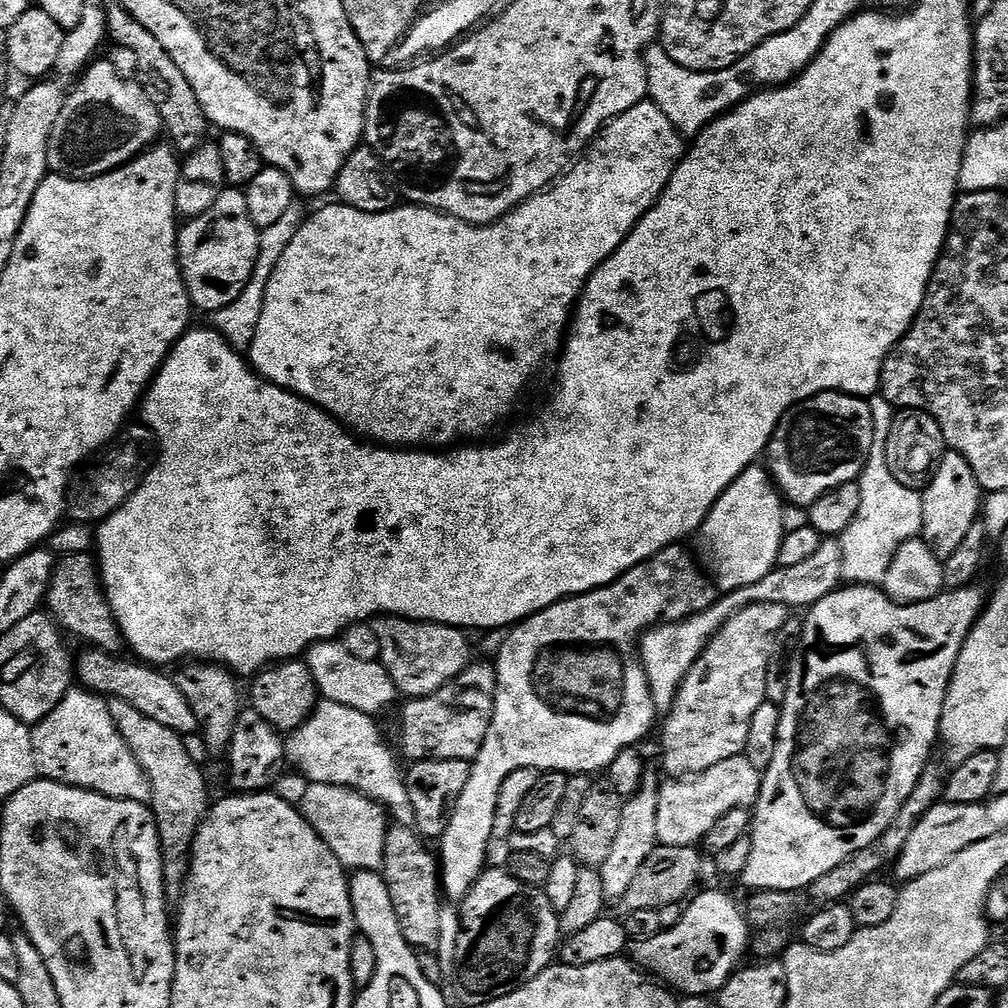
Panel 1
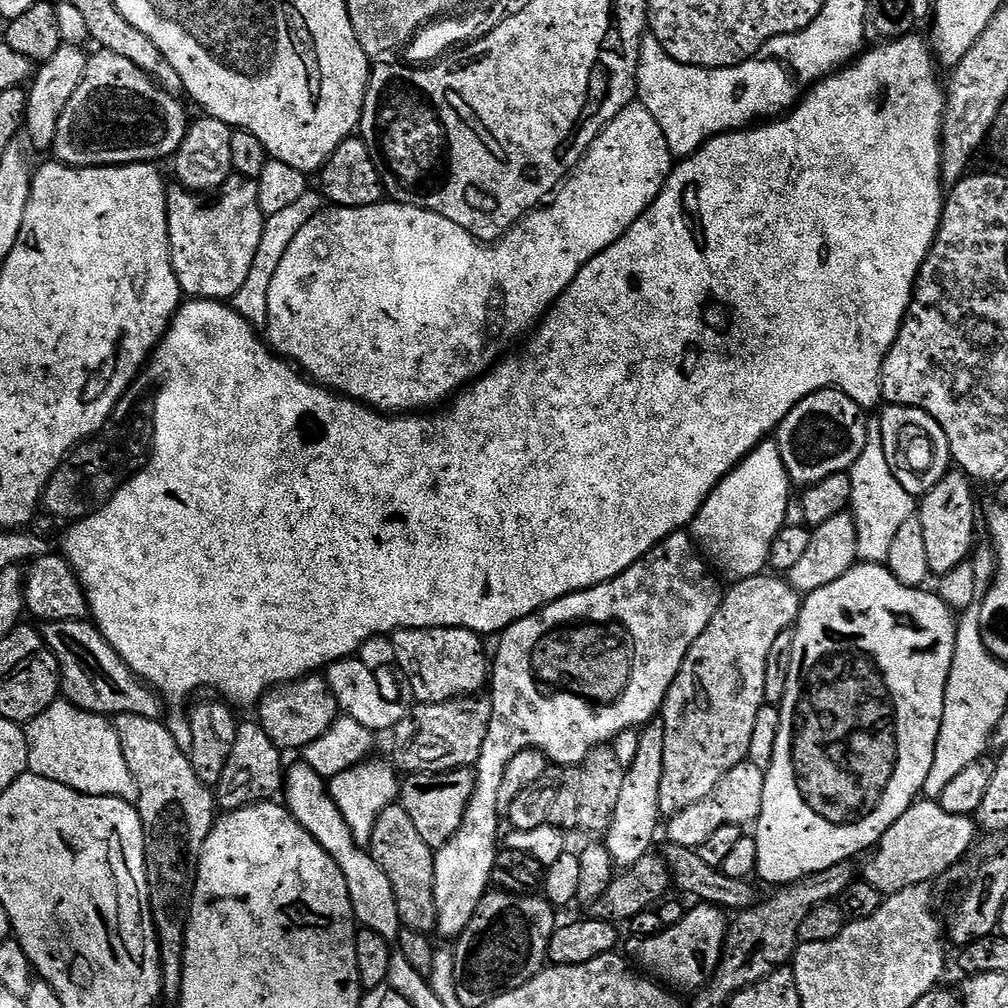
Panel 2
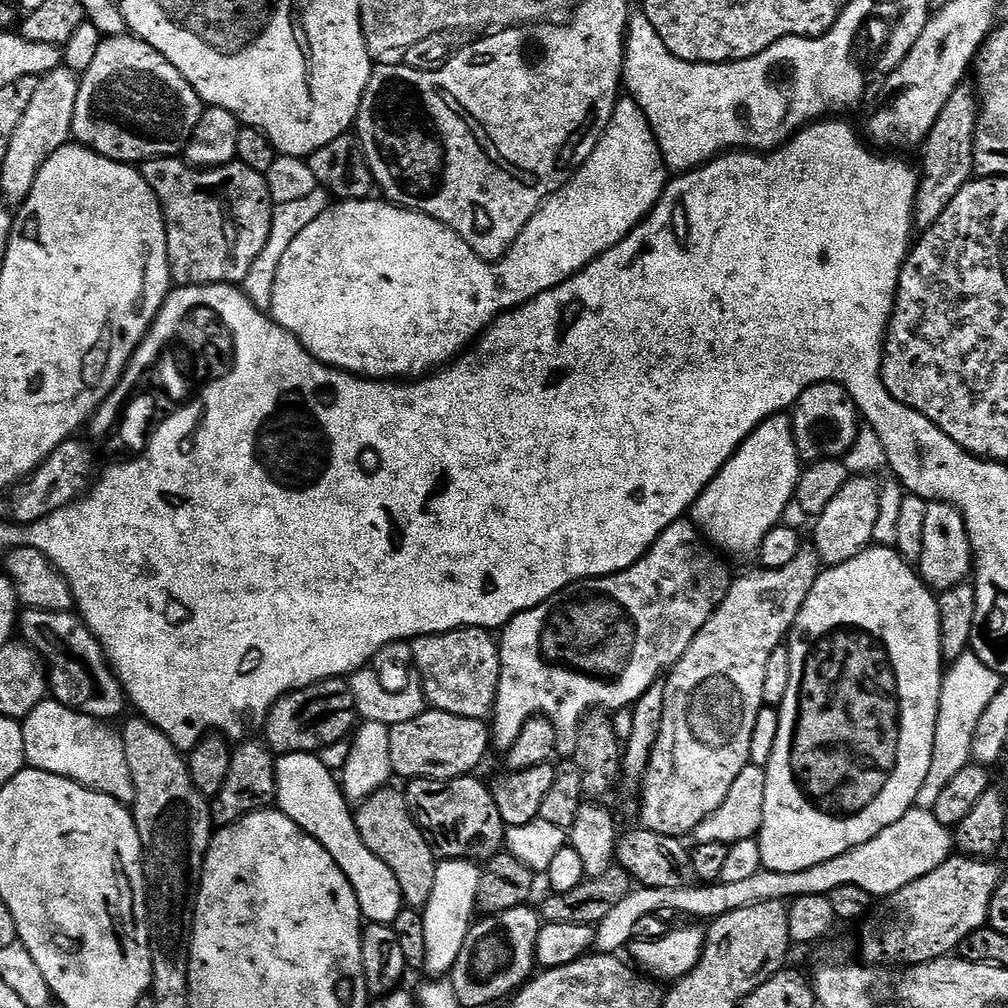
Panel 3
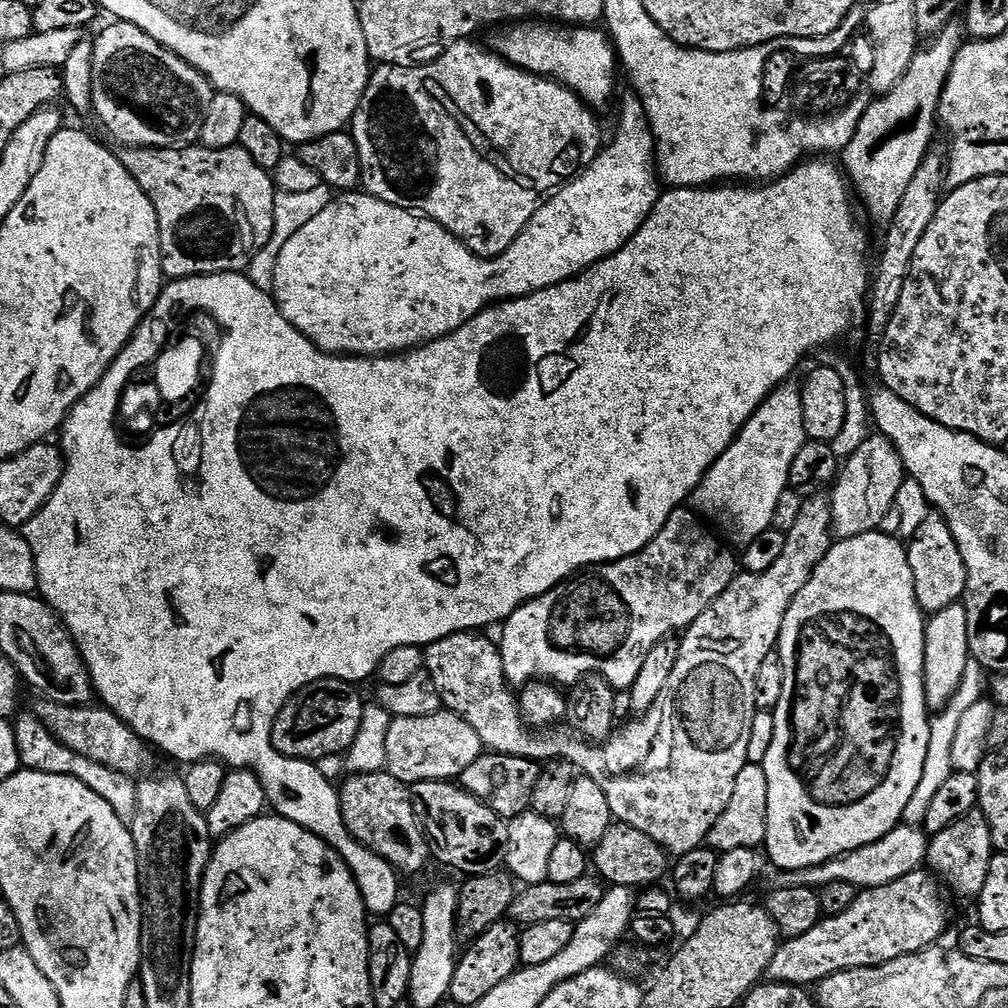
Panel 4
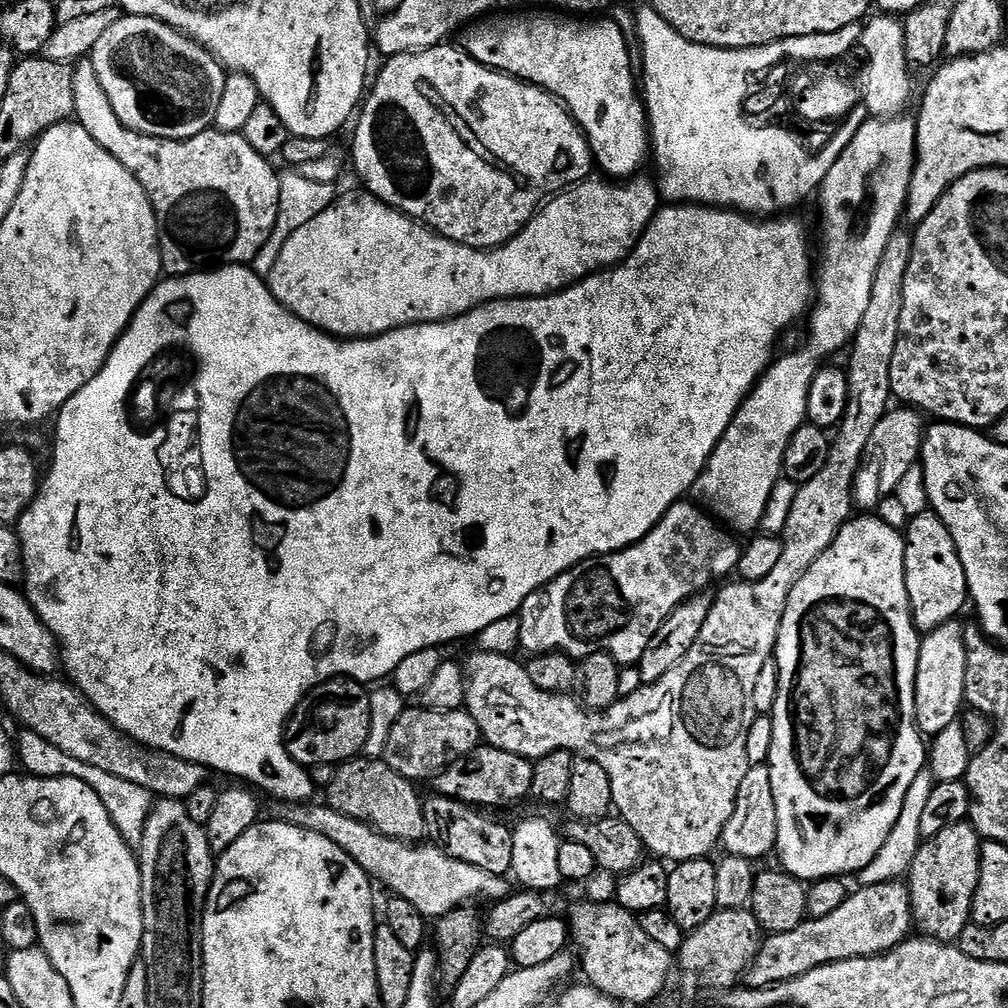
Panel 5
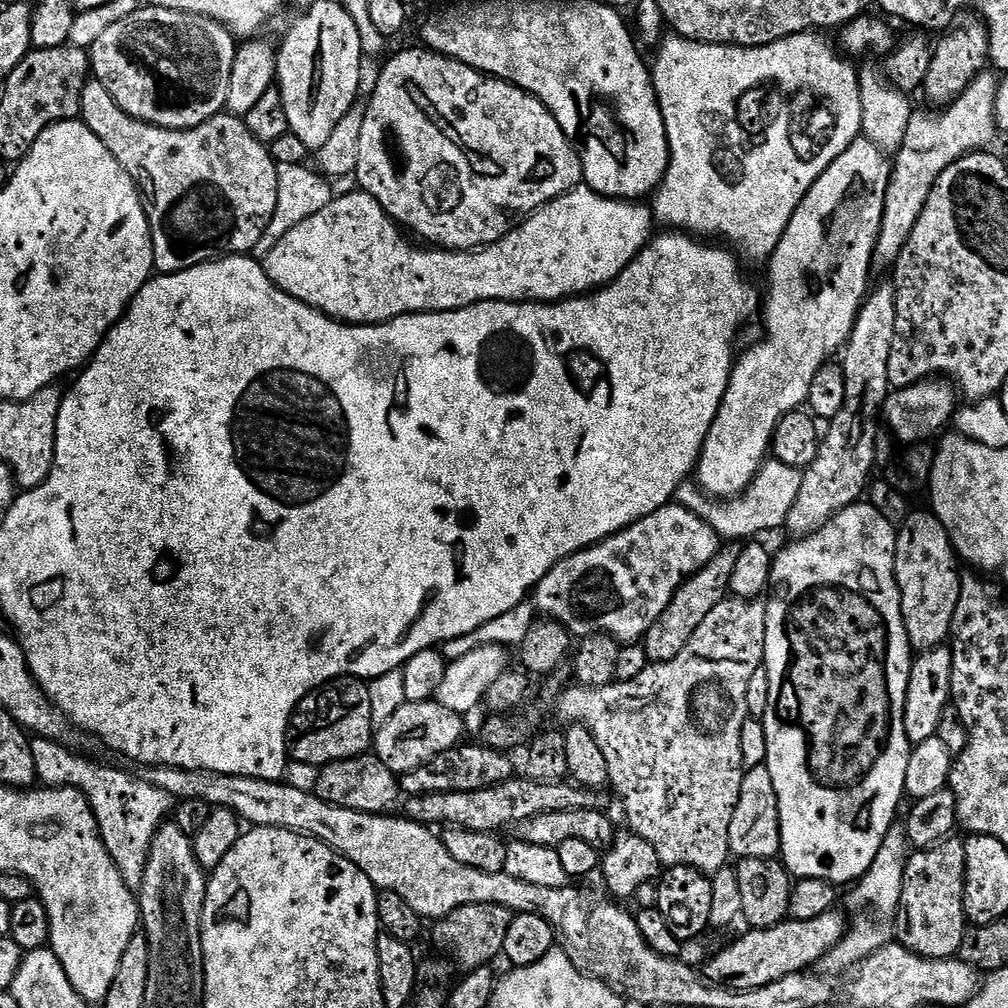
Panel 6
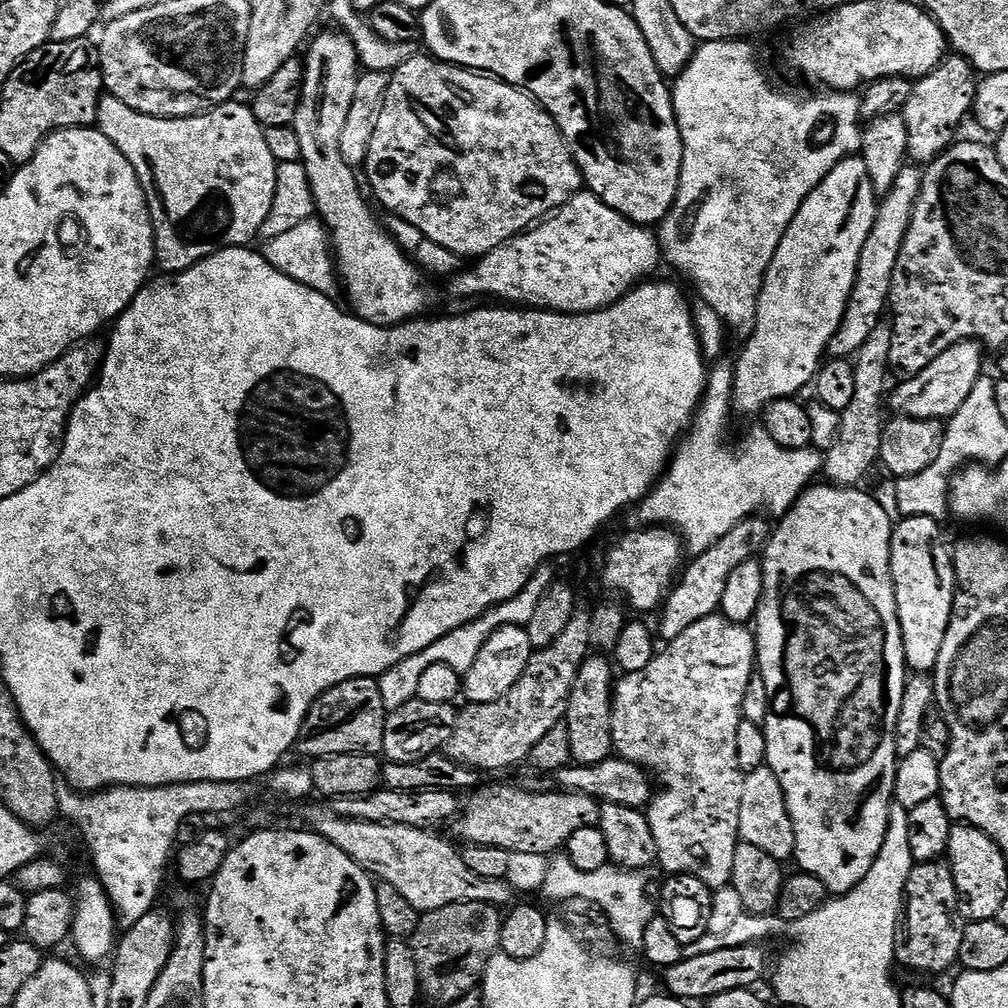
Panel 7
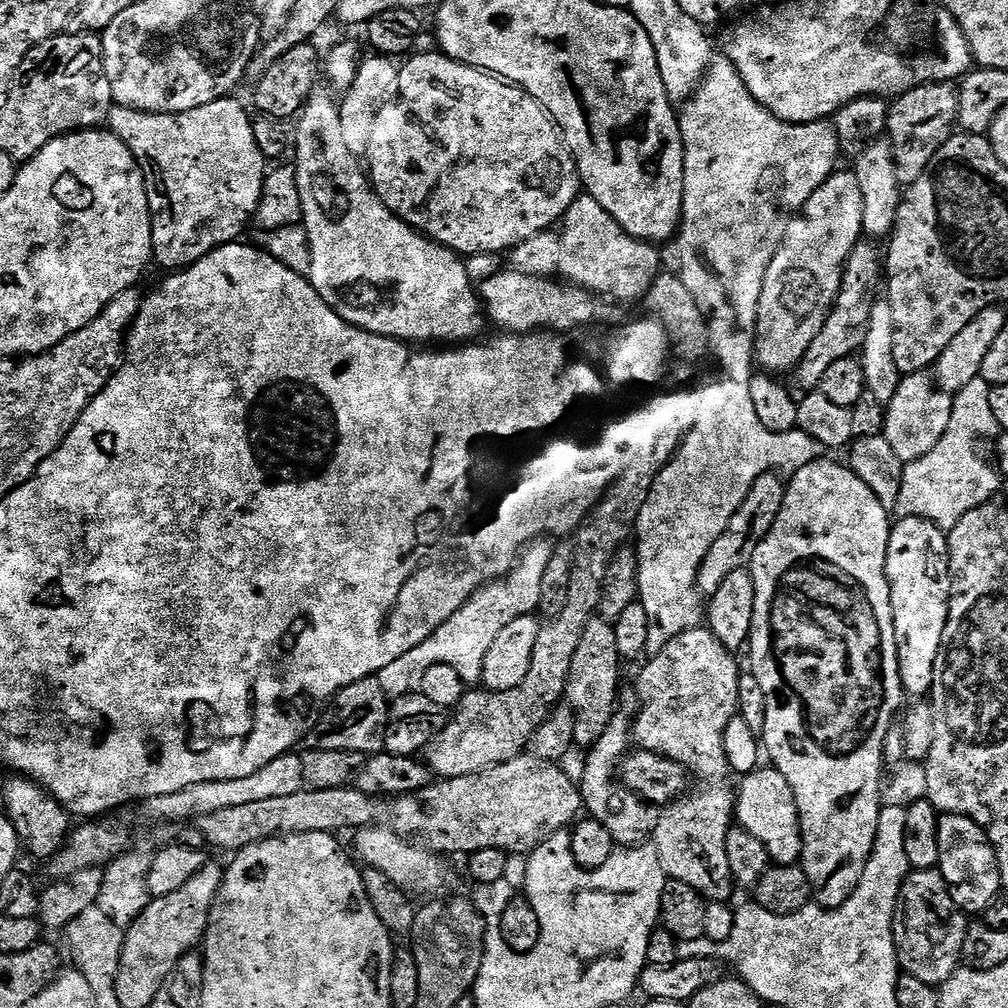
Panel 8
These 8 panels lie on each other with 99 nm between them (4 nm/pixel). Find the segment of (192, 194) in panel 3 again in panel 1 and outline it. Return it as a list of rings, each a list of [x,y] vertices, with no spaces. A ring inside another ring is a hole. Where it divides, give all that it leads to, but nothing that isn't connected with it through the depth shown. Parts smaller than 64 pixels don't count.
[[[225,187],[206,214],[191,217],[179,229],[176,254],[193,309],[211,314],[229,306],[246,288],[258,262],[261,229],[250,218],[247,191]]]

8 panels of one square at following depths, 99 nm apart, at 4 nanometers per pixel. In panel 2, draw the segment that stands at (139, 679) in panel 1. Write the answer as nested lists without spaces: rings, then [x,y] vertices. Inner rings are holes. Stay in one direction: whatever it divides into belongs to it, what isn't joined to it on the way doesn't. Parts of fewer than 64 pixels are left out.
[[[88,620],[47,622],[42,631],[44,640],[58,658],[63,699],[82,710],[109,718],[120,714],[142,714],[142,718],[158,720],[165,715],[166,705],[159,692],[132,673],[95,624]]]

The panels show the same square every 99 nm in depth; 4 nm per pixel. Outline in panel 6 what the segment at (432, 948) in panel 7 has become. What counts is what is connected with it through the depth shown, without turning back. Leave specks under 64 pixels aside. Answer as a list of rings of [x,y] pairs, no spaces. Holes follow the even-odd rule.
[[[474,902],[454,910],[431,925],[432,940],[445,957],[454,961],[457,969],[465,973],[475,968],[489,967],[495,956],[499,957],[506,946],[506,930],[510,930],[513,913],[506,906],[490,902]]]

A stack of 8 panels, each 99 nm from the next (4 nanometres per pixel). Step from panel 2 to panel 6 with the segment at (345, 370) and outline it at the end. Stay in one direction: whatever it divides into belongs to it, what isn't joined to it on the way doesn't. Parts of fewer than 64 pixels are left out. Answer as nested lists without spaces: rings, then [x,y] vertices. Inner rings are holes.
[[[577,186],[571,188],[566,194],[562,194],[557,200],[551,200],[544,207],[533,212],[531,216],[525,219],[523,224],[517,224],[512,231],[508,232],[498,242],[485,244],[475,250],[437,250],[432,246],[420,246],[424,248],[412,248],[412,244],[407,240],[409,237],[402,231],[401,225],[397,224],[391,216],[388,215],[377,200],[369,192],[355,190],[348,192],[345,196],[337,195],[326,206],[326,210],[318,210],[306,222],[301,222],[299,226],[294,226],[270,254],[266,254],[263,266],[264,272],[274,281],[279,288],[286,294],[298,298],[298,302],[306,302],[306,306],[317,308],[322,314],[332,317],[334,320],[345,324],[384,324],[387,320],[393,320],[399,316],[409,316],[415,312],[453,312],[459,308],[465,308],[478,302],[487,300],[511,300],[513,302],[555,302],[558,300],[567,300],[574,296],[582,296],[589,292],[595,292],[596,289],[611,284],[630,266],[630,262],[648,245],[649,240],[653,239],[652,224],[654,225],[654,213],[647,203],[629,202],[626,200],[612,200],[608,196],[598,194],[595,190],[587,186]]]

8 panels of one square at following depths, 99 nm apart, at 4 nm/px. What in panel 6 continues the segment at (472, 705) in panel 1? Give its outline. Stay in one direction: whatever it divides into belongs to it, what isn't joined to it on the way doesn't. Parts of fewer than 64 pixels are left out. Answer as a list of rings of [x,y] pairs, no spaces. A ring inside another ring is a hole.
[[[435,699],[417,704],[405,702],[402,710],[397,710],[375,729],[374,755],[394,773],[418,770],[418,766],[426,766],[430,758],[438,758],[438,754],[457,747],[465,739],[464,720],[461,713],[446,710],[446,706],[437,704]]]

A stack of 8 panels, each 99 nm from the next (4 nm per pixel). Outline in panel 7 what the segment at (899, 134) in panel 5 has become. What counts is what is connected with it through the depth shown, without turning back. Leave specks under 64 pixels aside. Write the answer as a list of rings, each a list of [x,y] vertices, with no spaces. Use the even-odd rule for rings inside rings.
[[[856,154],[838,162],[838,166],[834,166],[834,170],[830,170],[830,174],[826,174],[822,183],[802,202],[764,275],[756,322],[750,328],[752,337],[745,342],[740,357],[734,360],[732,403],[739,411],[741,408],[748,416],[763,413],[775,400],[795,397],[800,394],[796,392],[815,381],[828,343],[848,309],[858,274],[858,258],[862,258],[862,246],[866,246],[866,238],[870,238],[877,211],[876,191],[866,174],[864,161]]]

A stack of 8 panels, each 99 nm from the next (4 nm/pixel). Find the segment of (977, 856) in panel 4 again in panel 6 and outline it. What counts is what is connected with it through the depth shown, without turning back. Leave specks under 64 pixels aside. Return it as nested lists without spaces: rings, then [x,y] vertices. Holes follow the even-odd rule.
[[[949,838],[943,840],[941,844],[935,844],[932,848],[921,848],[913,851],[908,857],[908,865],[904,871],[904,889],[902,890],[902,898],[900,899],[899,911],[902,913],[897,915],[894,921],[895,939],[906,950],[910,950],[914,954],[918,954],[922,958],[930,958],[931,960],[950,960],[959,953],[962,946],[962,938],[966,931],[966,917],[964,914],[964,875],[966,874],[966,846],[964,840],[958,838]]]

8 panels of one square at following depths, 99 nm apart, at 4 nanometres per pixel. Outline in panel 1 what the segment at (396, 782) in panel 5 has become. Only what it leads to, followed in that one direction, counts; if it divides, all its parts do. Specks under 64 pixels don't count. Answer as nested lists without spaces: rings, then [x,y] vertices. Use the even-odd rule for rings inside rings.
[[[407,824],[389,827],[386,834],[382,875],[390,898],[394,901],[394,914],[398,918],[398,926],[402,926],[404,940],[413,950],[439,949],[440,931],[444,928],[444,912],[440,909],[440,865],[437,853],[433,849],[431,852],[427,846],[429,847],[425,837],[421,836],[415,827]]]

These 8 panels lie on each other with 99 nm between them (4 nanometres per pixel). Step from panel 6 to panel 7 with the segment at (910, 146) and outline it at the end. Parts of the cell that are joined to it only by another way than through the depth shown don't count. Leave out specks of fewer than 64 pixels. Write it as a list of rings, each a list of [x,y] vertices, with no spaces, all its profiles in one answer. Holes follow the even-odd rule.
[[[906,166],[894,178],[894,186],[878,204],[876,221],[870,230],[870,238],[866,238],[866,246],[862,246],[862,258],[858,258],[858,274],[854,282],[852,297],[848,303],[844,317],[832,340],[828,343],[827,351],[836,358],[852,358],[860,351],[861,346],[870,338],[880,323],[888,308],[890,282],[894,278],[894,266],[898,262],[898,254],[902,250],[902,242],[906,238],[906,230],[910,226],[912,207],[920,193],[924,181],[924,173],[919,167]]]

